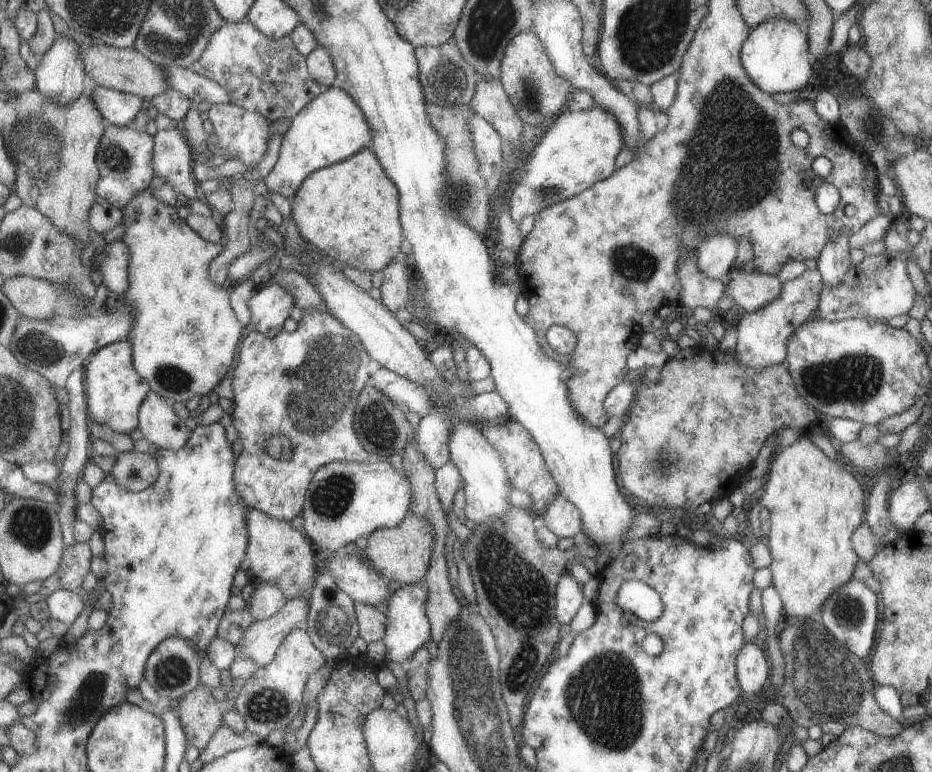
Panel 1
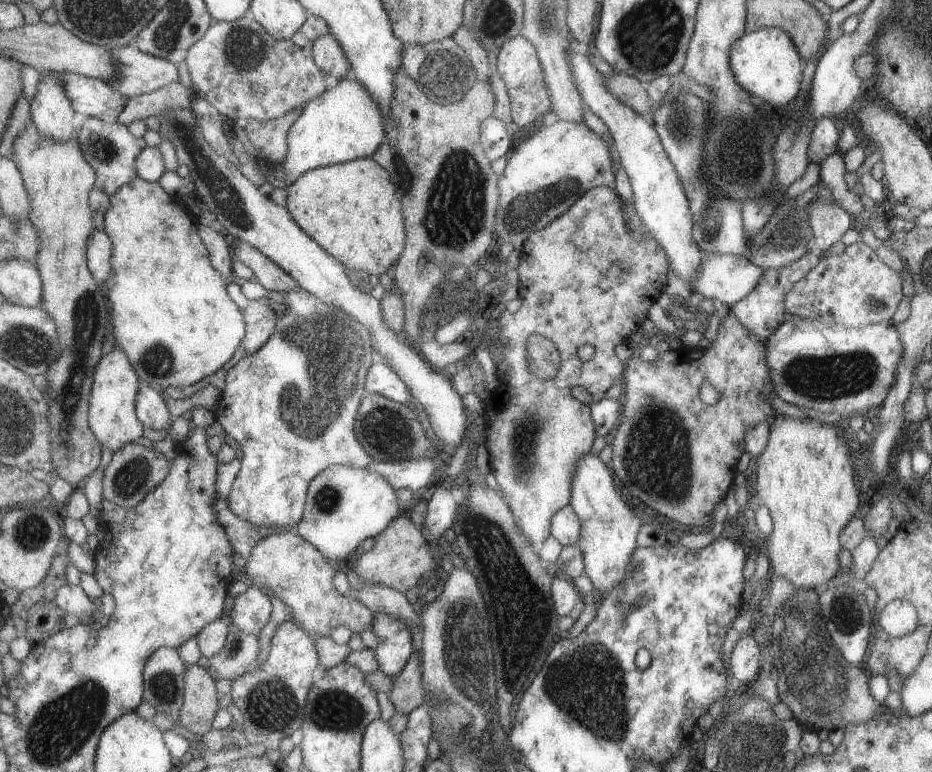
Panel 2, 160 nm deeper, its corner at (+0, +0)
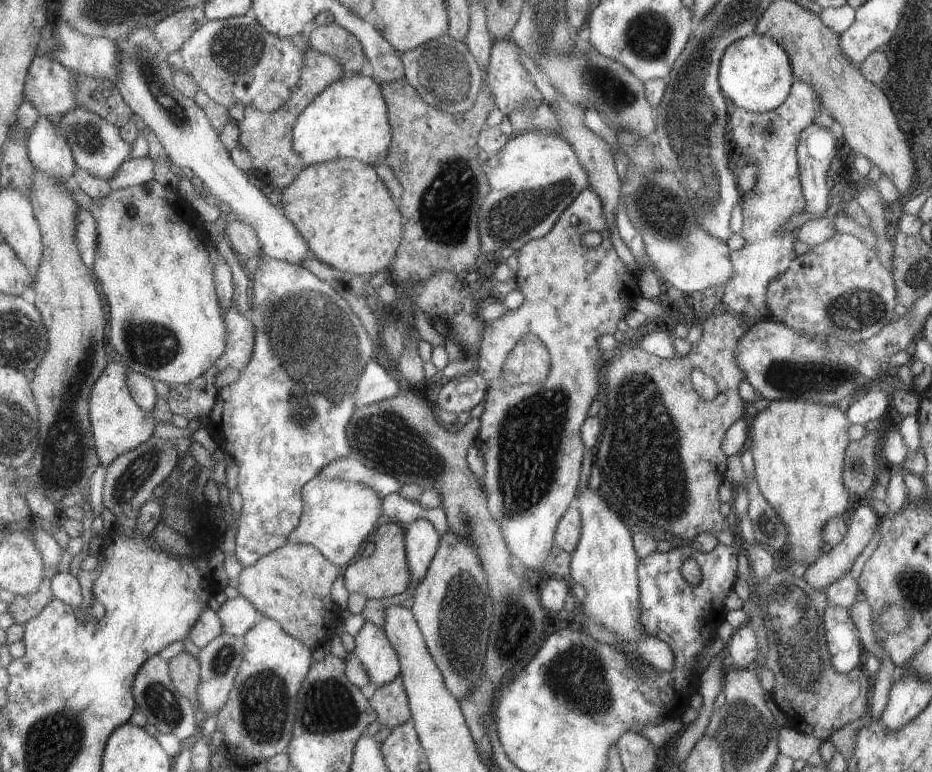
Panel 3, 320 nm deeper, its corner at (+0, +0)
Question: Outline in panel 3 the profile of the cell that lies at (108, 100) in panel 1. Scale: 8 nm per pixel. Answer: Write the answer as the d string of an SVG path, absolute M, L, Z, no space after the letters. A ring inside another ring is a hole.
M39 51L28 66L22 100L30 102L39 115L53 118L76 105L73 89L73 72Z

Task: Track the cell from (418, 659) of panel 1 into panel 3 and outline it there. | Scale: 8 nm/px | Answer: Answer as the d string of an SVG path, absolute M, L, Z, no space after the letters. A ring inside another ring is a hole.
M397 675L387 684L378 686L368 700L369 706L376 714L376 720L381 727L395 728L405 722L410 722L410 710L405 694L401 675Z

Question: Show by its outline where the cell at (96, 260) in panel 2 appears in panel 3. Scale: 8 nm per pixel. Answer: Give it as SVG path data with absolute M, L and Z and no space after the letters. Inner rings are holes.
M77 207L74 214L73 242L76 244L83 264L92 270L96 255L97 233L94 218L83 207Z

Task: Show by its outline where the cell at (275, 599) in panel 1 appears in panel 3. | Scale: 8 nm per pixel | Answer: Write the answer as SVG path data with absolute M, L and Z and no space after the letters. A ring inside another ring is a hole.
M241 595L226 599L216 611L220 622L221 634L242 637L257 621L263 619L260 612Z

